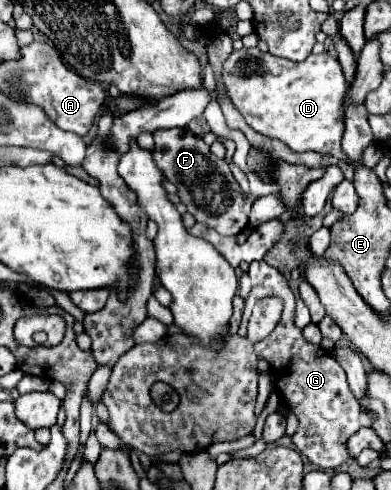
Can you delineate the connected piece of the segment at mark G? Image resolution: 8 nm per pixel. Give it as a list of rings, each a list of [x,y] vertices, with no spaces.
[[[252,261],[248,275],[252,277],[252,291],[246,299],[244,317],[242,317],[238,335],[246,337],[248,319],[250,319],[250,313],[252,313],[252,307],[256,305],[256,301],[270,297],[270,295],[276,295],[278,299],[282,299],[284,311],[282,311],[278,325],[266,339],[262,339],[254,345],[254,351],[256,355],[270,361],[272,373],[276,375],[274,377],[276,391],[280,391],[280,397],[286,401],[286,405],[300,419],[300,425],[296,429],[296,433],[292,435],[292,443],[296,445],[296,449],[304,457],[308,457],[310,463],[314,463],[322,469],[336,469],[338,465],[342,465],[348,459],[346,439],[350,435],[354,435],[354,431],[360,429],[360,423],[358,423],[360,403],[352,395],[348,381],[346,381],[346,373],[340,367],[340,363],[330,355],[322,355],[320,347],[306,343],[306,339],[302,337],[302,331],[294,327],[296,301],[288,287],[288,281],[282,277],[282,273],[274,267],[270,267],[266,261]]]

